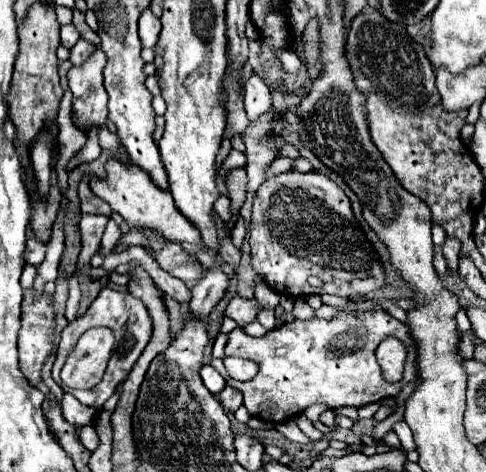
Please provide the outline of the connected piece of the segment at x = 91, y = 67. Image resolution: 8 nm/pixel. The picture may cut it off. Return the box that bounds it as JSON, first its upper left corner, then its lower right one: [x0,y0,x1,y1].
[67,49,107,129]

